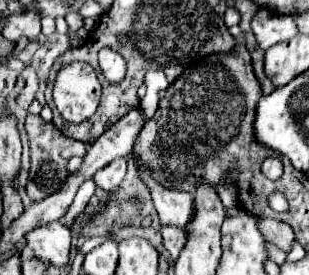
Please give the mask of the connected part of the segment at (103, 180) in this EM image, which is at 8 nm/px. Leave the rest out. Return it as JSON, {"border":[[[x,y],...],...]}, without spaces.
{"border":[[[115,159],[107,167],[103,167],[101,171],[97,171],[93,175],[93,181],[97,183],[99,189],[103,189],[107,195],[111,195],[113,191],[117,191],[119,183],[123,181],[125,171],[127,171],[127,161],[125,159]]]}

